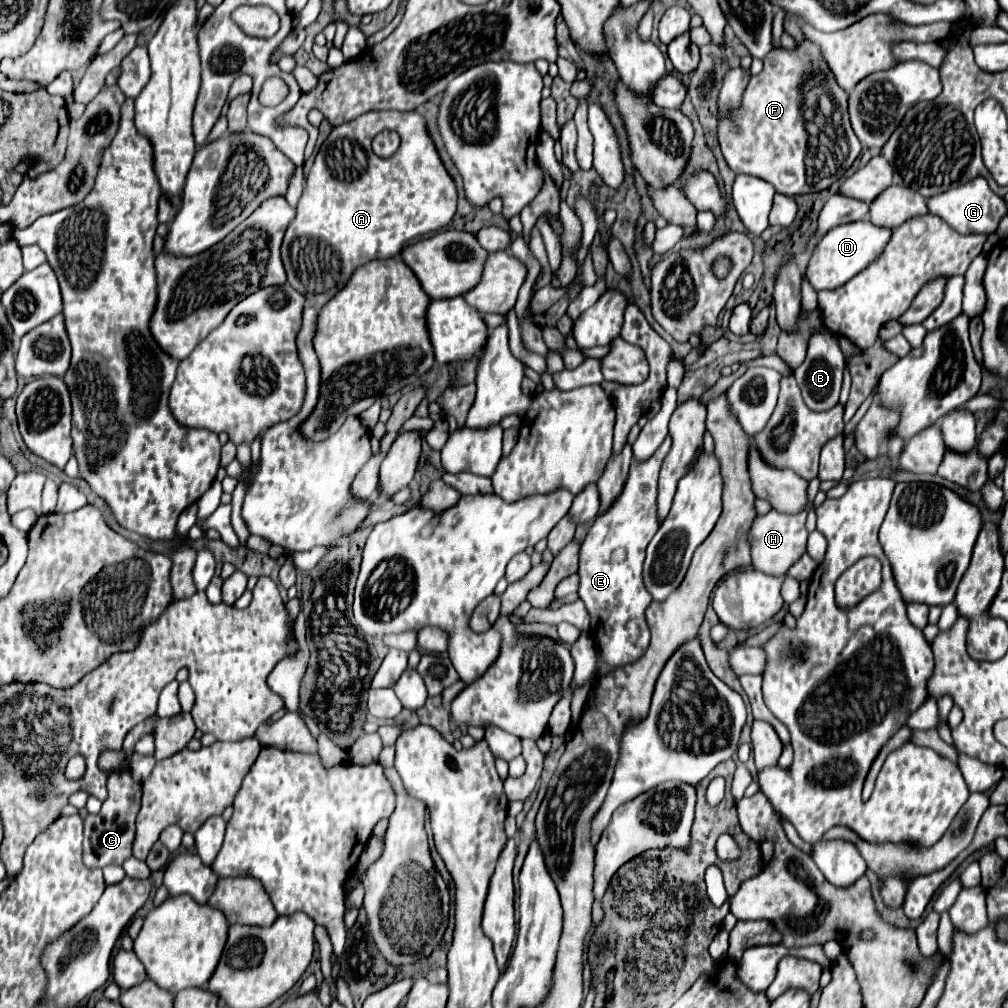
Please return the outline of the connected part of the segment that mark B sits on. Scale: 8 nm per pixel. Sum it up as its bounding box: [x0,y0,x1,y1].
[794,329,844,411]

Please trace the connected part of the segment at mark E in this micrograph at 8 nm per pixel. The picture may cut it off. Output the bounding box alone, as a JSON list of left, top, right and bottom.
[580,437,670,675]

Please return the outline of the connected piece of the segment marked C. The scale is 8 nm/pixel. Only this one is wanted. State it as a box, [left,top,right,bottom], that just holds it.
[84,769,142,869]

